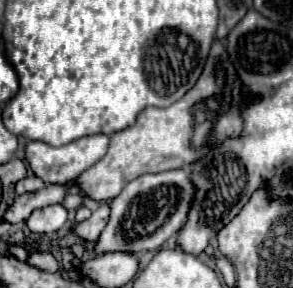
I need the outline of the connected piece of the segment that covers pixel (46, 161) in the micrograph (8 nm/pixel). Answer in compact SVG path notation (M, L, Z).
M91 135L91 137L81 137L73 143L61 145L61 147L53 147L43 141L31 141L27 145L25 153L27 153L27 161L29 161L31 171L37 177L41 177L45 183L67 183L67 181L79 177L79 173L87 171L91 165L95 165L107 153L107 147L109 147L107 135Z

